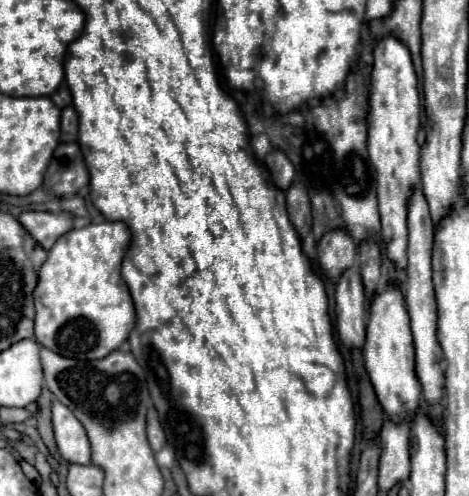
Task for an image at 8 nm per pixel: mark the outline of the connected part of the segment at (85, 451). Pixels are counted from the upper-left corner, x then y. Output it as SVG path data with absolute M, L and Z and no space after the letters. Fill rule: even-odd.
M62 402L52 404L52 426L60 456L70 464L90 464L90 442L78 418Z

